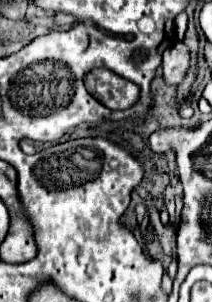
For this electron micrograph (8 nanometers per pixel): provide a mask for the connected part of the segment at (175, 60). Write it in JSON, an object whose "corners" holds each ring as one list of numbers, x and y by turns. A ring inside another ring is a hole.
{"corners":[[178,42,178,48,168,48,162,54,163,77,168,86,178,86,188,70,188,48]]}

